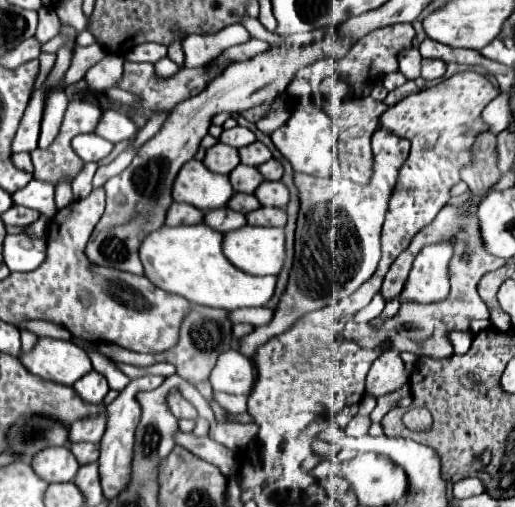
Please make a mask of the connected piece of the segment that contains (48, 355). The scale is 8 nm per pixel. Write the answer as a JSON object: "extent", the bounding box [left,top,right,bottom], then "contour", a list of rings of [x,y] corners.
{"extent":[19,337,93,385],"contour":[[[39,337],[29,353],[21,353],[19,361],[35,375],[61,385],[73,385],[93,369],[89,355],[71,341]]]}

